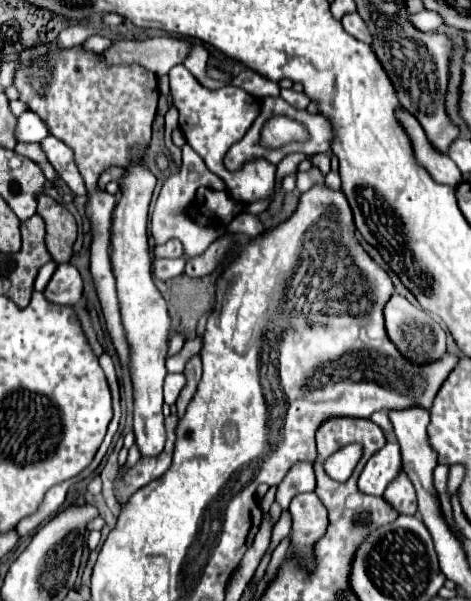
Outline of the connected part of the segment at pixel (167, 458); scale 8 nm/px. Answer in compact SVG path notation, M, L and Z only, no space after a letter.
M167 416L165 418L165 432L167 432L167 442L161 454L151 456L151 458L139 458L135 466L131 466L125 474L117 474L113 482L113 494L119 504L125 504L127 498L131 498L139 488L145 484L161 478L167 468L171 466L171 454L173 454L173 442L175 442L175 426L177 426L177 416Z

